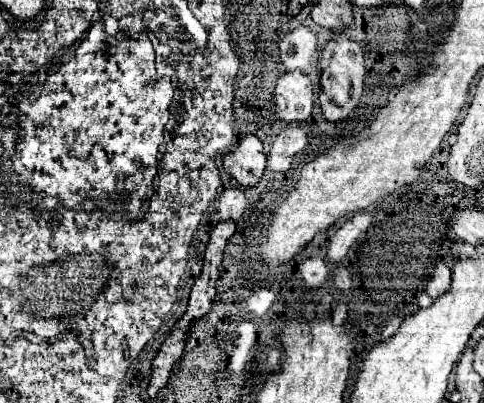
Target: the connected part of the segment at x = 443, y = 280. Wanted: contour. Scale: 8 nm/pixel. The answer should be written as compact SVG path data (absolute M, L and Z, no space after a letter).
M438 261L427 281L425 293L435 300L437 295L441 295L449 289L449 285L451 285L451 269L444 261Z

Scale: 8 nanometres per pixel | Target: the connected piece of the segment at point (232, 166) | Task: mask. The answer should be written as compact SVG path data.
M251 133L245 135L231 153L223 155L223 169L243 187L259 183L265 163L267 157L263 155L263 143Z

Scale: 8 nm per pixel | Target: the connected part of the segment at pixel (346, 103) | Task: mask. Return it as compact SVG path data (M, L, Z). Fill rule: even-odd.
M339 33L335 39L327 41L321 49L319 65L327 65L321 71L321 91L319 91L319 103L325 119L339 121L353 113L353 109L359 105L361 93L363 93L363 81L365 81L365 63L363 63L363 51L357 41L351 37Z

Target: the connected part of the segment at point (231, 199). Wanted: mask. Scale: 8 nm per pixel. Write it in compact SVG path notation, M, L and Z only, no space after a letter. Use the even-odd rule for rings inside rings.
M229 187L219 197L219 215L221 215L221 219L239 221L239 217L245 211L245 205L247 205L247 199L245 199L243 191L237 187Z

